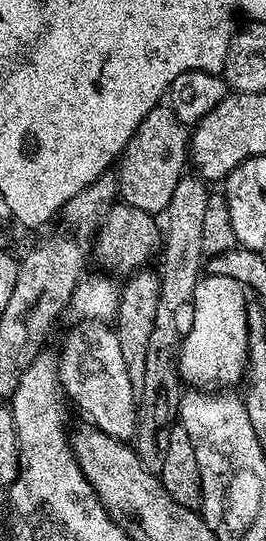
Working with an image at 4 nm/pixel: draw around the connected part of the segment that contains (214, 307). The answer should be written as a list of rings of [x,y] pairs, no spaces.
[[[209,275],[199,279],[194,295],[194,320],[191,331],[177,348],[178,374],[198,389],[230,389],[243,382],[248,371],[246,362],[247,288],[232,277]]]

